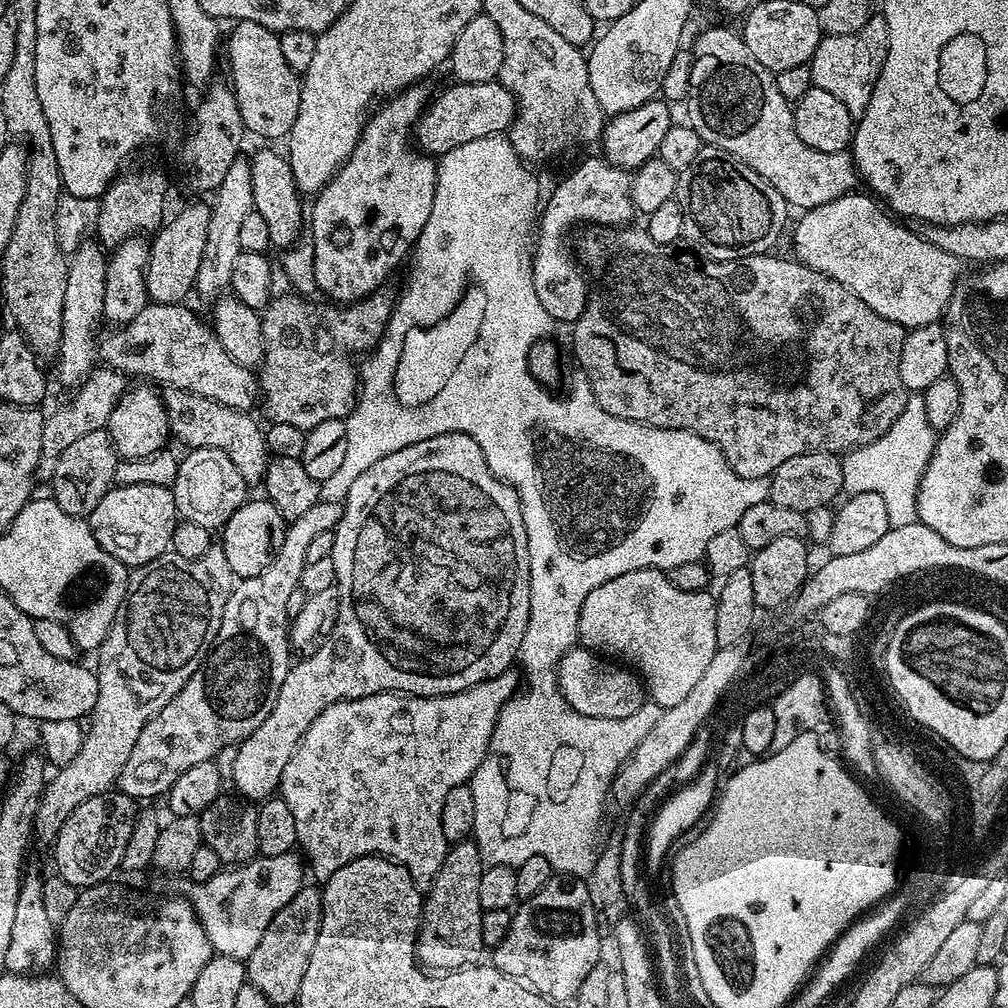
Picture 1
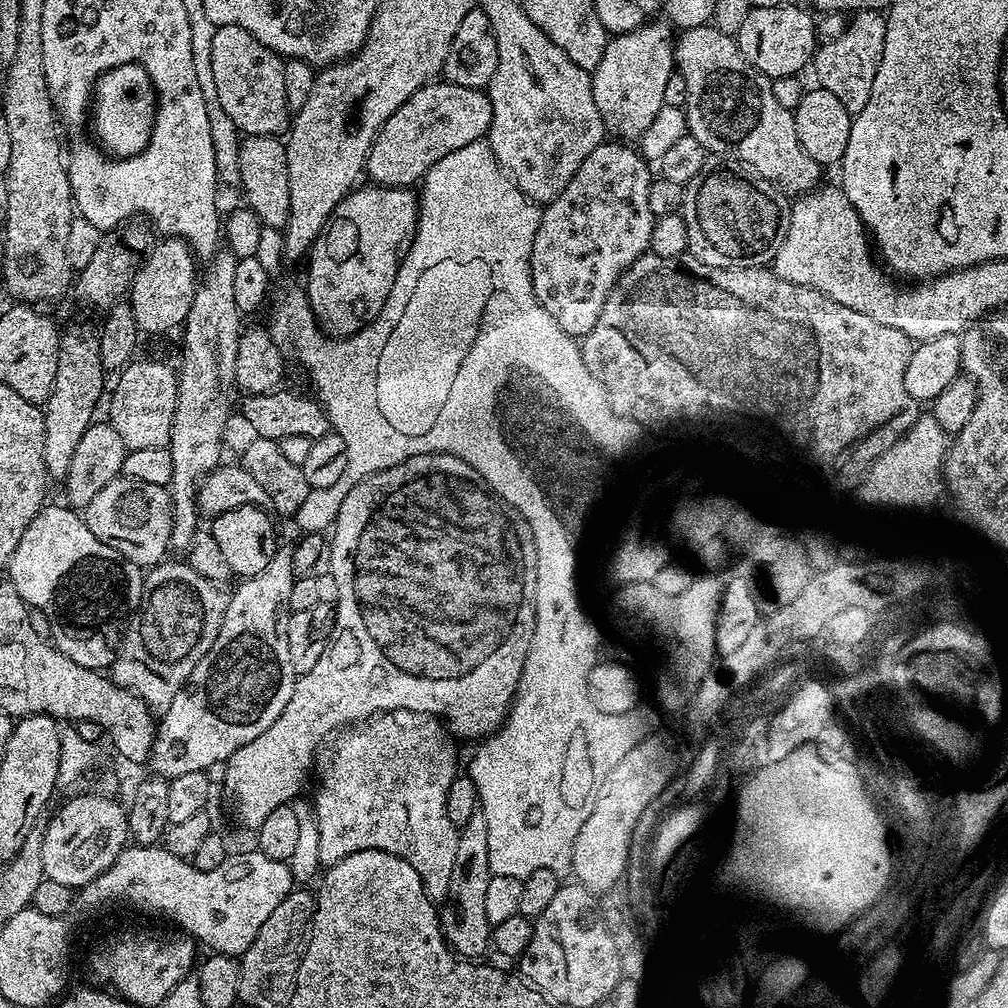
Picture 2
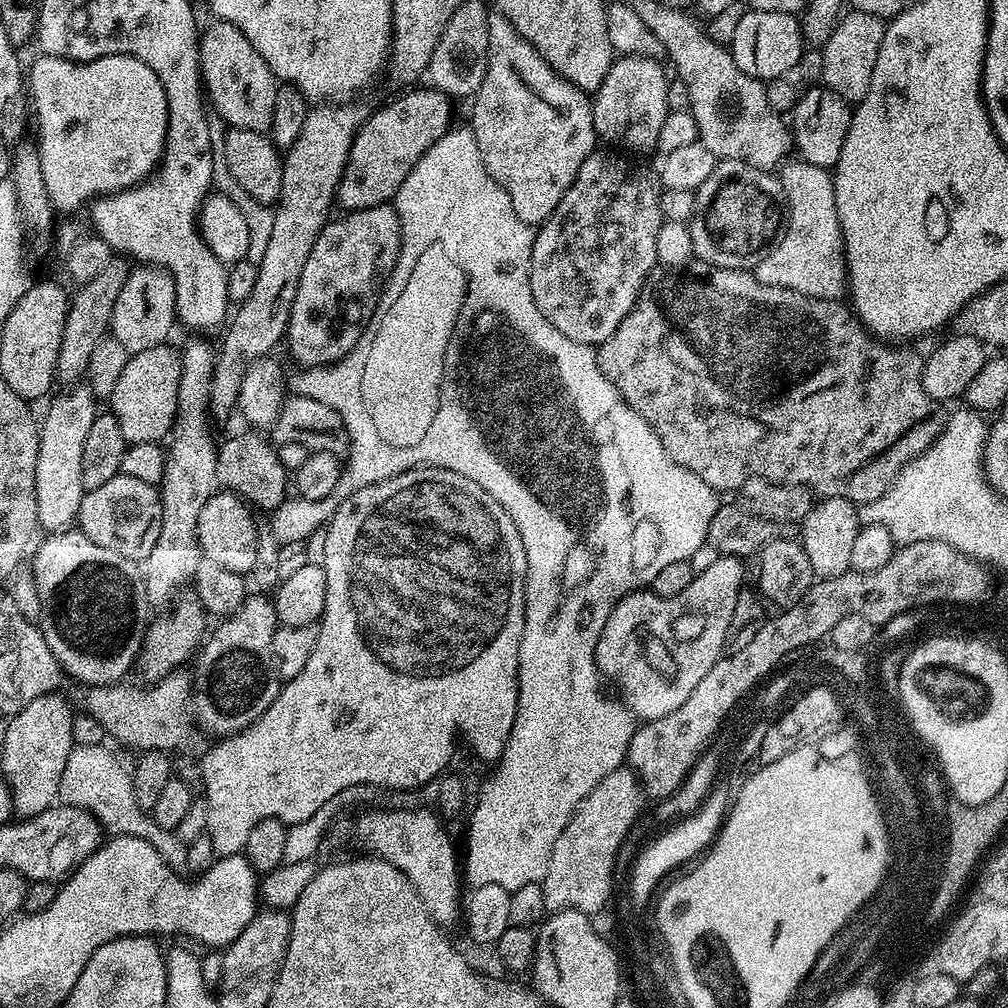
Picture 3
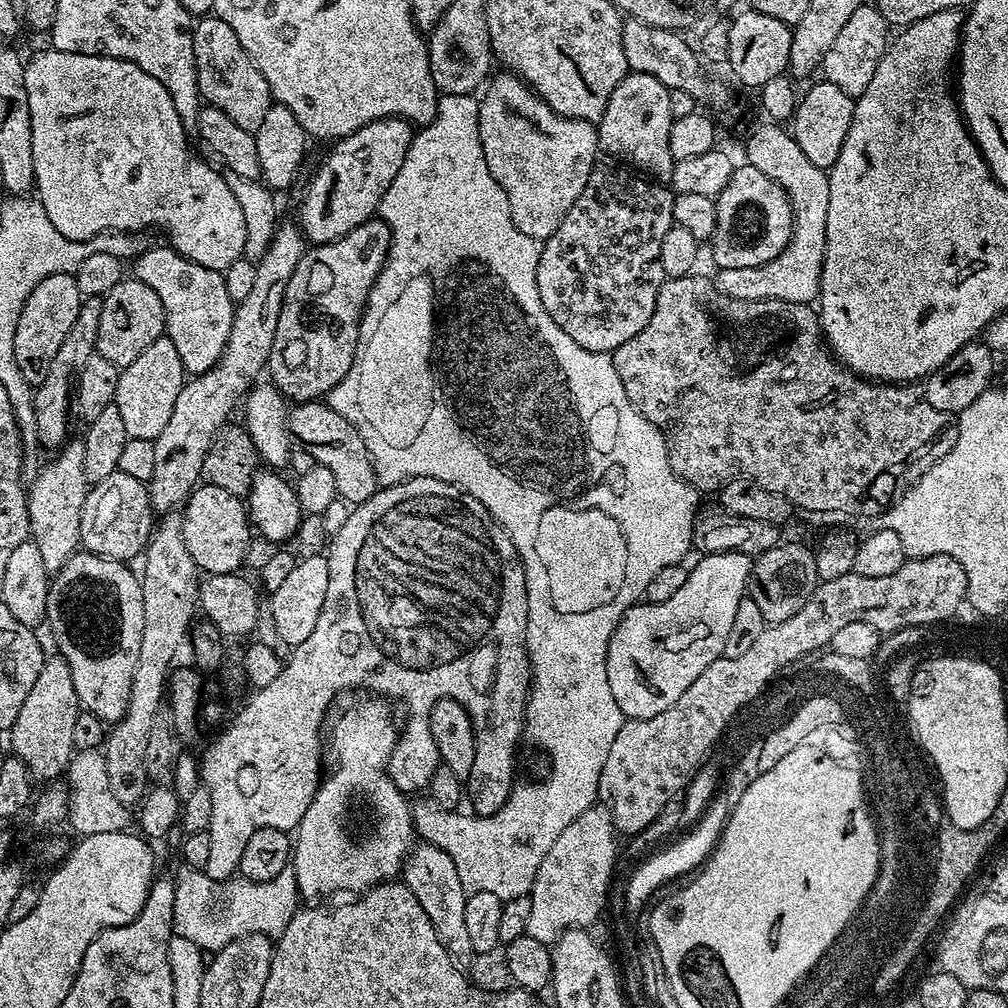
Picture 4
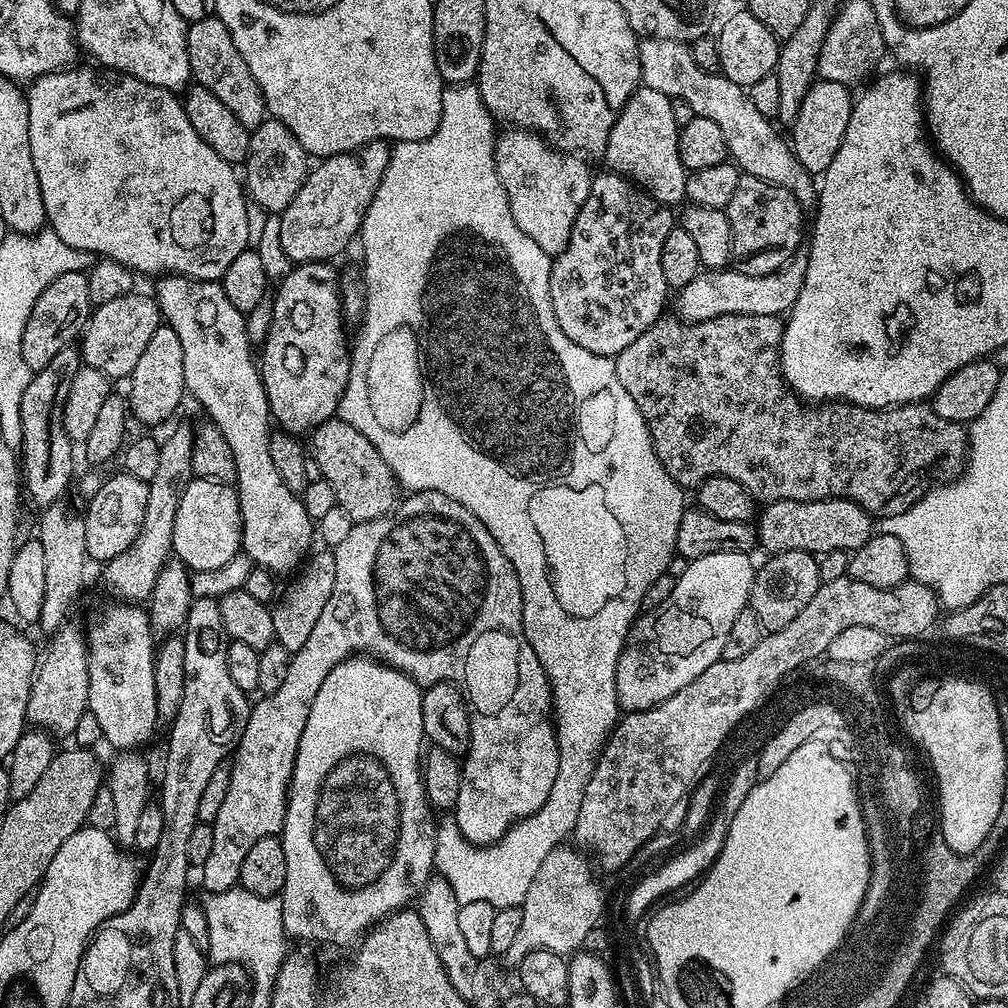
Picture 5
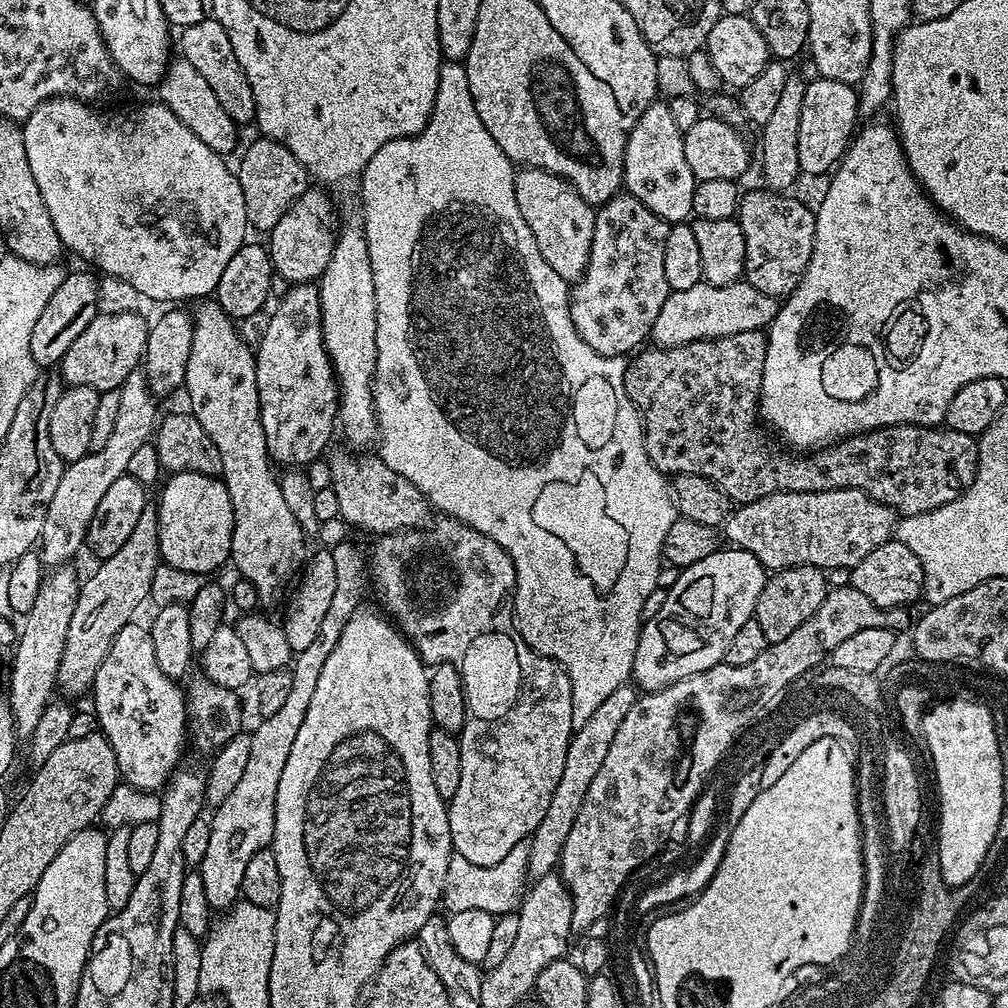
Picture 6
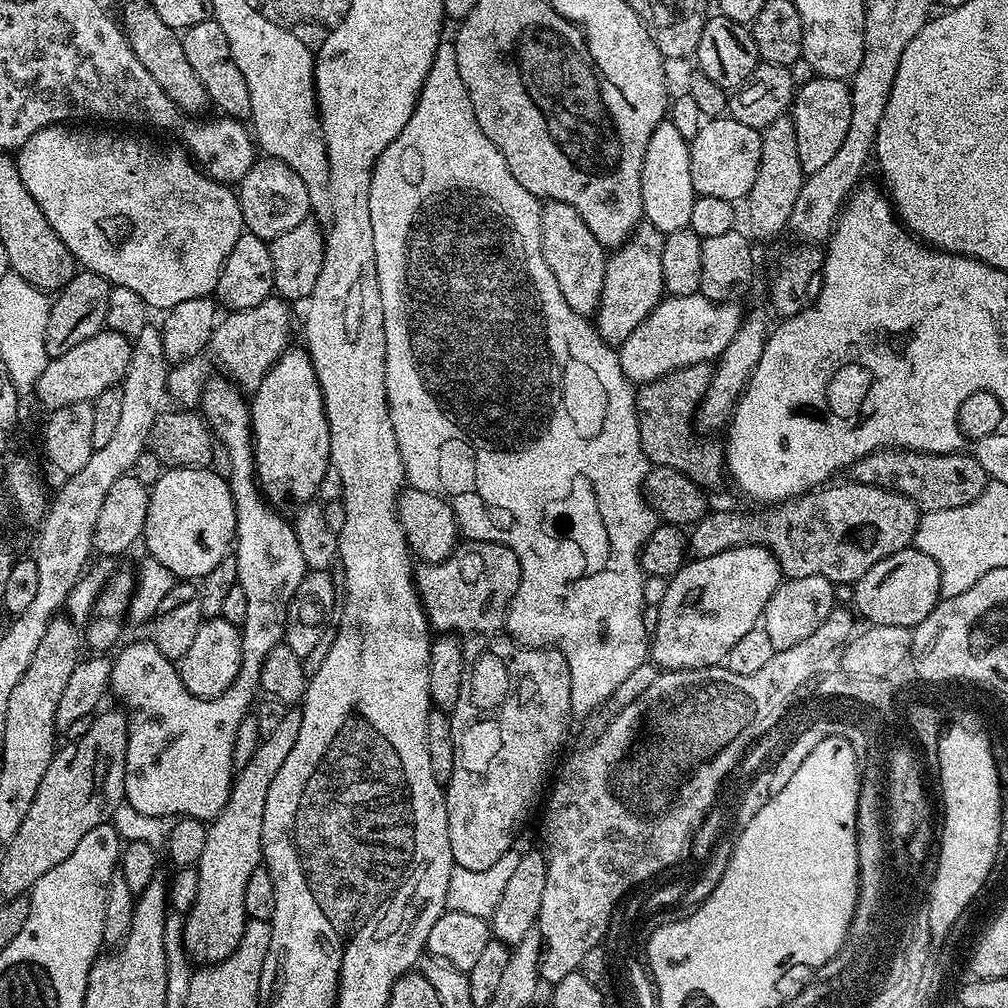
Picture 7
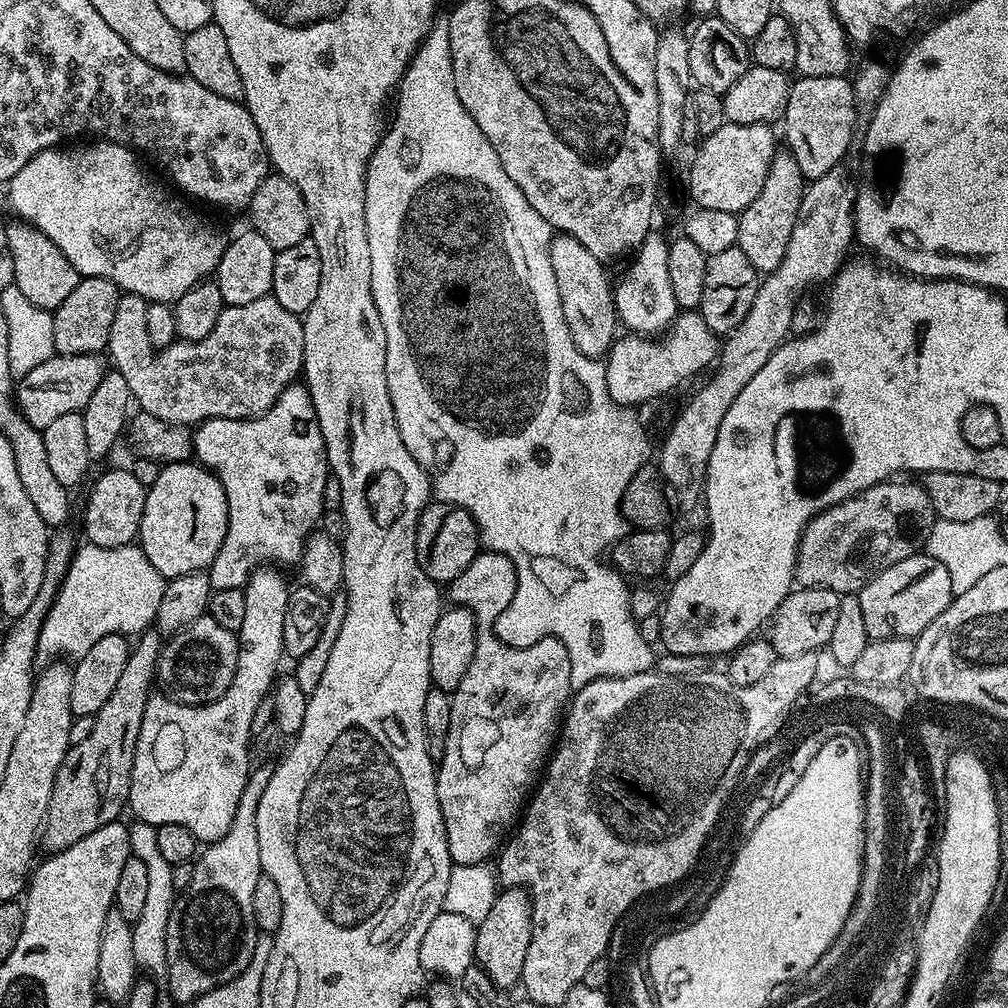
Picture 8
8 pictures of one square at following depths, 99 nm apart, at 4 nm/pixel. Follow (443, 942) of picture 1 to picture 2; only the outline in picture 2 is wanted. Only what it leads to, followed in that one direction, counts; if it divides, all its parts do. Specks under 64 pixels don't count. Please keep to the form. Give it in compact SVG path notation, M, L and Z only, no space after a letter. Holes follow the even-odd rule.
M473 818L469 824L459 829L456 837L454 862L448 879L448 894L446 903L443 905L445 908L441 907L438 912L440 930L444 933L445 941L464 958L481 957L478 955L484 951L487 953L490 948L490 925L480 911L480 897L484 895L487 881L484 859L484 821Z

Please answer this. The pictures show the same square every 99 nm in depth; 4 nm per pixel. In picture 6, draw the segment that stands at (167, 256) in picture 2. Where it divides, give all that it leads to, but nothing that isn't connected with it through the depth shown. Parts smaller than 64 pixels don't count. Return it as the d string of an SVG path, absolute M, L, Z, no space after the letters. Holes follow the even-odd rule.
M102 312L96 315L90 326L86 326L86 330L82 330L78 338L74 338L70 350L66 350L66 354L60 359L58 371L64 377L65 385L94 386L100 393L119 390L128 375L141 367L149 327L149 321L145 317L133 312Z

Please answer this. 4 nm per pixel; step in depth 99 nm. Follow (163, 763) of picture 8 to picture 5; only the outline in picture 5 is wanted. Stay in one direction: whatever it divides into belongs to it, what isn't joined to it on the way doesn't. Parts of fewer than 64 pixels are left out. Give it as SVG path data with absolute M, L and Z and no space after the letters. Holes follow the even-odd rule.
M164 274L159 277L155 281L156 284L156 292L154 291L154 299L157 304L160 306L160 315L163 319L168 323L169 326L174 330L174 334L178 334L179 341L182 342L182 374L184 375L184 386L189 397L193 396L194 399L197 400L198 403L204 407L204 412L209 421L218 426L218 430L222 430L222 438L226 438L226 446L230 446L230 454L234 458L234 470L236 471L236 479L234 481L234 494L238 498L238 502L240 503L240 543L242 545L242 551L246 553L250 559L252 559L253 565L258 568L265 568L266 571L279 574L279 572L290 572L289 574L295 573L297 569L301 567L302 561L309 555L310 549L308 547L312 544L312 528L314 528L314 521L312 521L309 516L306 514L306 506L304 505L303 499L297 493L292 492L290 490L290 486L286 486L286 482L282 482L282 478L278 474L278 469L274 466L274 461L270 458L270 450L268 449L268 437L270 435L270 427L268 428L268 424L270 425L270 413L268 410L268 399L266 398L266 390L264 389L264 377L260 375L260 370L257 364L257 361L254 359L254 352L252 356L252 348L254 348L253 343L248 339L248 325L246 323L245 313L239 312L238 310L234 310L234 305L230 303L230 298L226 298L226 294L224 293L224 285L223 283L214 281L214 280L195 280L194 278L190 278L189 276L177 276L175 274ZM112 602L109 608L104 608L86 627L86 643L88 645L88 711L94 714L94 718L98 718L98 723L102 725L102 734L107 743L113 744L113 749L116 750L136 750L144 744L152 735L155 734L158 728L158 707L155 705L155 684L154 684L154 633L152 624L148 621L147 611L143 607L137 606L132 602Z

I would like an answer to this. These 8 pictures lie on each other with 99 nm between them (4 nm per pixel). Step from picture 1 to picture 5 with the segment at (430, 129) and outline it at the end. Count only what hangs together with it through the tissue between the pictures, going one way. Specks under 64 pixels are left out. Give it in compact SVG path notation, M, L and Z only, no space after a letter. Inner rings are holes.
M375 140L355 152L323 157L317 163L320 165L309 171L302 190L278 216L280 248L286 259L293 265L332 262L339 252L347 250L348 243L357 239L374 190L378 190L378 182L386 174L389 151L385 141Z

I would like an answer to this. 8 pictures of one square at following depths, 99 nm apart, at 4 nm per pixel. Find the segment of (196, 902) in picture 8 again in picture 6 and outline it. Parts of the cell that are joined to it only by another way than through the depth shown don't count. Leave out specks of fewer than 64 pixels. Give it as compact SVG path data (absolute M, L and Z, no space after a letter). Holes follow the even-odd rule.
M340 544L331 551L335 561L337 585L330 608L322 620L320 633L303 654L293 659L290 665L293 682L286 702L275 714L267 720L261 720L251 729L250 758L247 759L246 770L243 771L238 786L234 787L234 792L210 816L210 847L207 848L206 858L202 858L198 870L206 886L206 902L210 902L214 910L231 909L241 899L242 873L246 871L246 865L250 863L250 858L254 858L254 854L258 854L258 850L271 845L278 781L286 767L290 746L294 746L294 738L298 738L298 726L302 726L306 718L306 706L314 695L314 686L318 686L320 672L316 669L316 660L324 664L326 658L330 658L330 650L334 650L346 622L362 604L360 591L364 588L364 560L360 557L359 550L352 544Z

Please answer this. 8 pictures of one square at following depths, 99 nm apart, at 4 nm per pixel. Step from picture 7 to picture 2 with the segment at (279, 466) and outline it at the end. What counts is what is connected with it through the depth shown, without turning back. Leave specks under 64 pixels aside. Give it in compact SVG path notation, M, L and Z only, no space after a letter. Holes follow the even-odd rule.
M357 187L343 196L338 206L334 206L328 221L324 223L324 229L316 235L306 260L308 304L312 307L312 313L316 315L317 325L332 338L353 336L359 328L376 319L376 315L382 310L394 286L394 278L397 270L400 269L402 253L407 249L412 235L416 233L416 220L420 217L418 196L411 187L367 187Z

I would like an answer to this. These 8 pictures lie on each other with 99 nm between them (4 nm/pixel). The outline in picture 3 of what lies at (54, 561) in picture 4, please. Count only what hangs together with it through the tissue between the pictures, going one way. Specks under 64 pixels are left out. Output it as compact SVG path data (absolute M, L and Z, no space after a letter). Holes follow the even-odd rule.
M80 382L64 390L64 393L53 402L39 421L40 441L38 442L38 462L34 474L34 490L38 502L37 525L45 533L51 534L67 529L68 524L80 514L80 503L84 497L82 486L82 450L86 438L90 435L90 426L98 415L97 397L87 383Z

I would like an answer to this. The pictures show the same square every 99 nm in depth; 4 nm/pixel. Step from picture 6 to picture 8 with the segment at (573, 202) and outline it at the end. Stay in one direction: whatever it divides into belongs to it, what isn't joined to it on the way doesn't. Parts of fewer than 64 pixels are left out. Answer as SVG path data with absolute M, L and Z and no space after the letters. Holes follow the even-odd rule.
M556 234L548 245L550 266L554 266L554 282L558 282L558 298L562 298L562 318L566 318L566 326L570 330L570 338L574 338L574 346L582 350L582 354L597 358L607 357L609 348L617 339L618 317L616 315L616 298L613 281L608 281L605 261L594 258L578 238L565 234Z

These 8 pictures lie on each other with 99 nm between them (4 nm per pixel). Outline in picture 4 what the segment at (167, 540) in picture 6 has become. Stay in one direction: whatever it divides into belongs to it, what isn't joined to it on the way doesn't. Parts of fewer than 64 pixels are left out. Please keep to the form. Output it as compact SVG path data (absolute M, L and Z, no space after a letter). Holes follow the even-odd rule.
M198 486L183 505L182 515L184 517L186 550L190 550L190 558L194 558L194 562L201 573L226 574L241 567L250 541L250 521L247 511L242 510L241 497L232 496L230 490L222 490L211 486Z

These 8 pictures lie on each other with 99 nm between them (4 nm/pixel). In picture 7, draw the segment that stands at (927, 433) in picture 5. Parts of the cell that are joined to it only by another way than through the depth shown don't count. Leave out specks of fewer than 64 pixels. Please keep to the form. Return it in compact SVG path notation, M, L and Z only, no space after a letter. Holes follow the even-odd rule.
M695 364L674 370L648 384L639 385L636 392L636 417L640 423L640 441L649 465L673 468L686 474L705 490L726 484L725 445L692 444L694 417L710 386L713 369L708 364ZM882 448L879 452L873 452L854 462L850 475L857 484L878 486L909 496L919 506L921 513L966 506L974 502L974 498L978 498L990 483L982 466L973 456L963 451L930 454L912 452L909 448Z

